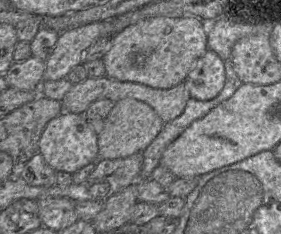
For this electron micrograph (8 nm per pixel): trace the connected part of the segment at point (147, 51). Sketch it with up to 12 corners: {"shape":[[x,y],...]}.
{"shape":[[197,17],[115,35],[107,77],[170,89],[208,50]]}

